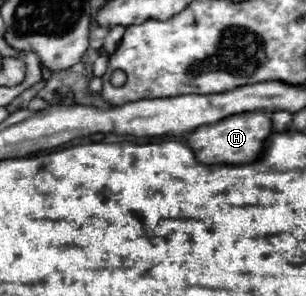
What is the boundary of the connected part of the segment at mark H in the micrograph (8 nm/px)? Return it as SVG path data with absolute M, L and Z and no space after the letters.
M243 112L227 116L215 124L199 126L187 138L187 146L193 150L195 158L205 164L217 162L249 162L249 158L257 158L261 154L263 140L271 134L271 120L265 112Z

